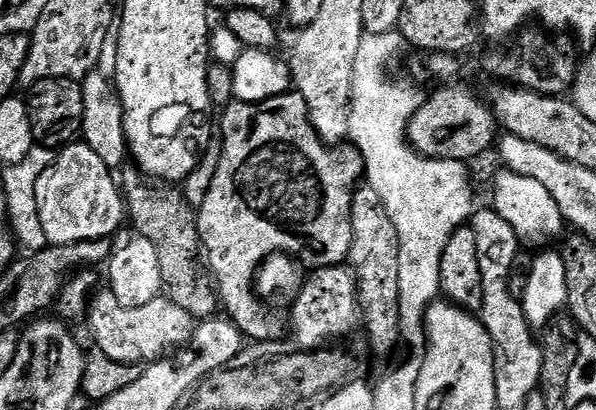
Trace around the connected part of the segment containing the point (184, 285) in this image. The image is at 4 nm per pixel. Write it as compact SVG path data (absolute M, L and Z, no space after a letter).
M130 168L122 170L123 181L121 177L121 194L125 202L125 213L129 221L135 224L134 232L140 237L149 239L149 243L157 247L157 260L161 267L163 284L162 296L177 303L177 307L182 307L184 311L189 311L189 315L193 318L210 318L213 313L211 310L213 281L205 272L204 266L200 262L200 266L195 262L201 257L196 208L187 204L182 188L152 183L138 168Z

